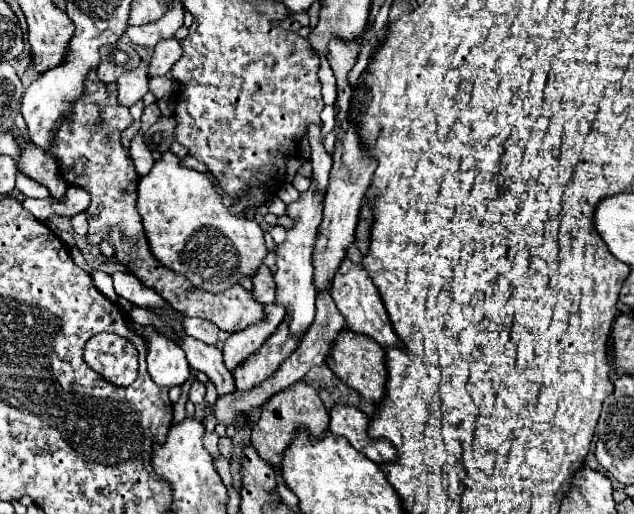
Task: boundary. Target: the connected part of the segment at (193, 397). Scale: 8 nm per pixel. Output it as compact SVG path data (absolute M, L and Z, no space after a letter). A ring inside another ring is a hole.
M193 378L193 382L191 382L191 388L189 388L189 400L193 402L193 404L199 404L199 402L203 402L203 398L205 398L205 386L197 380L197 378Z

